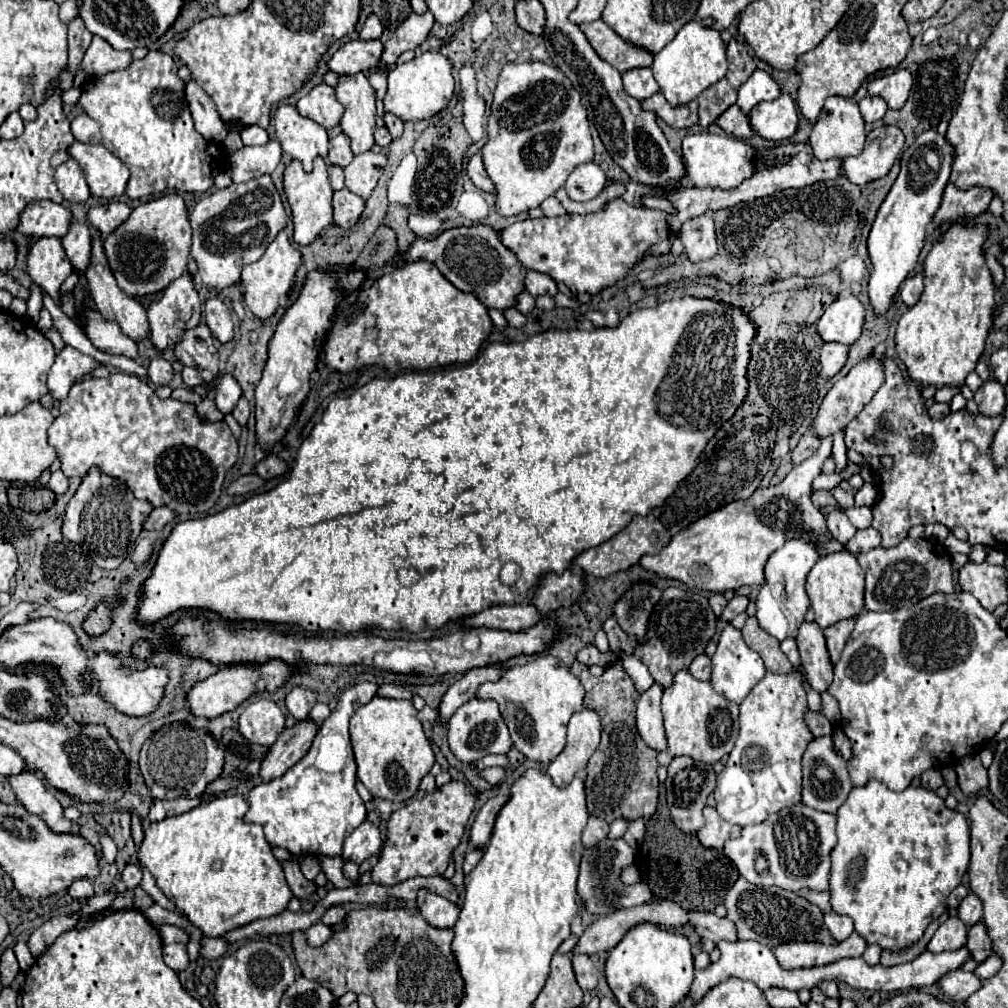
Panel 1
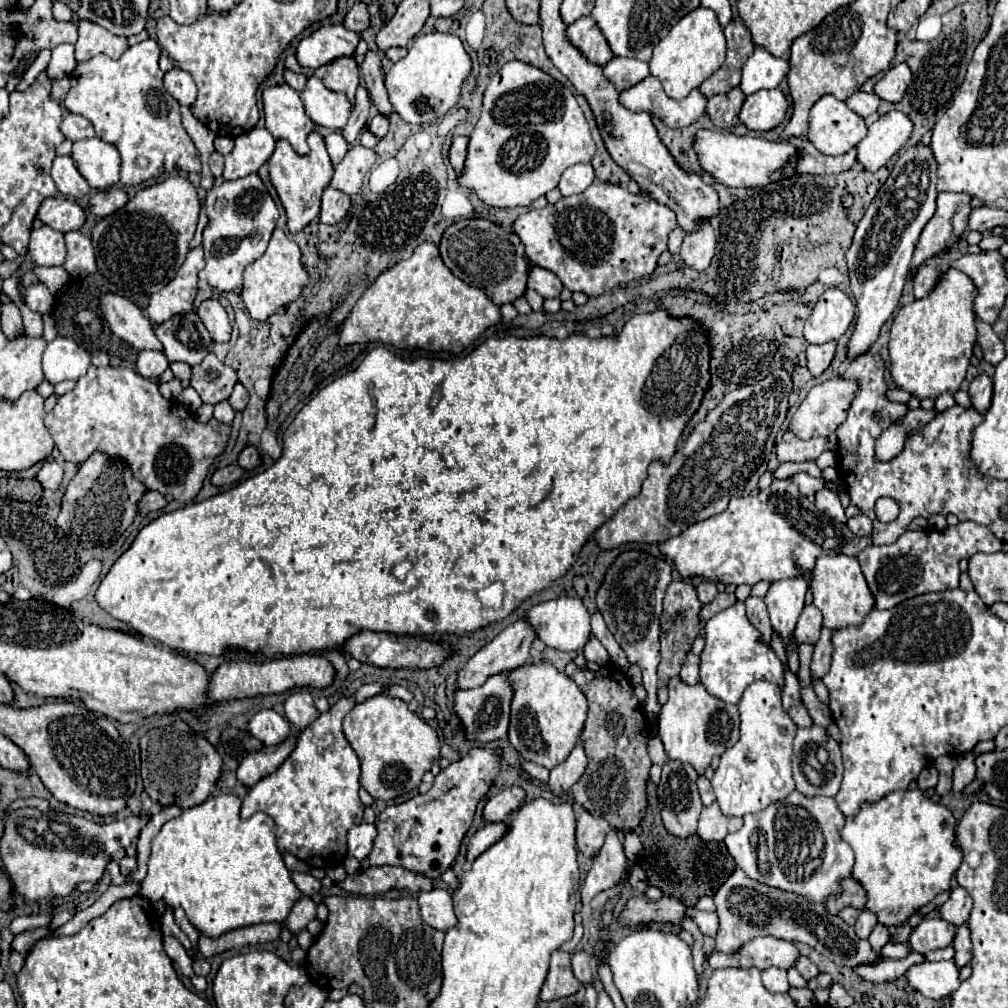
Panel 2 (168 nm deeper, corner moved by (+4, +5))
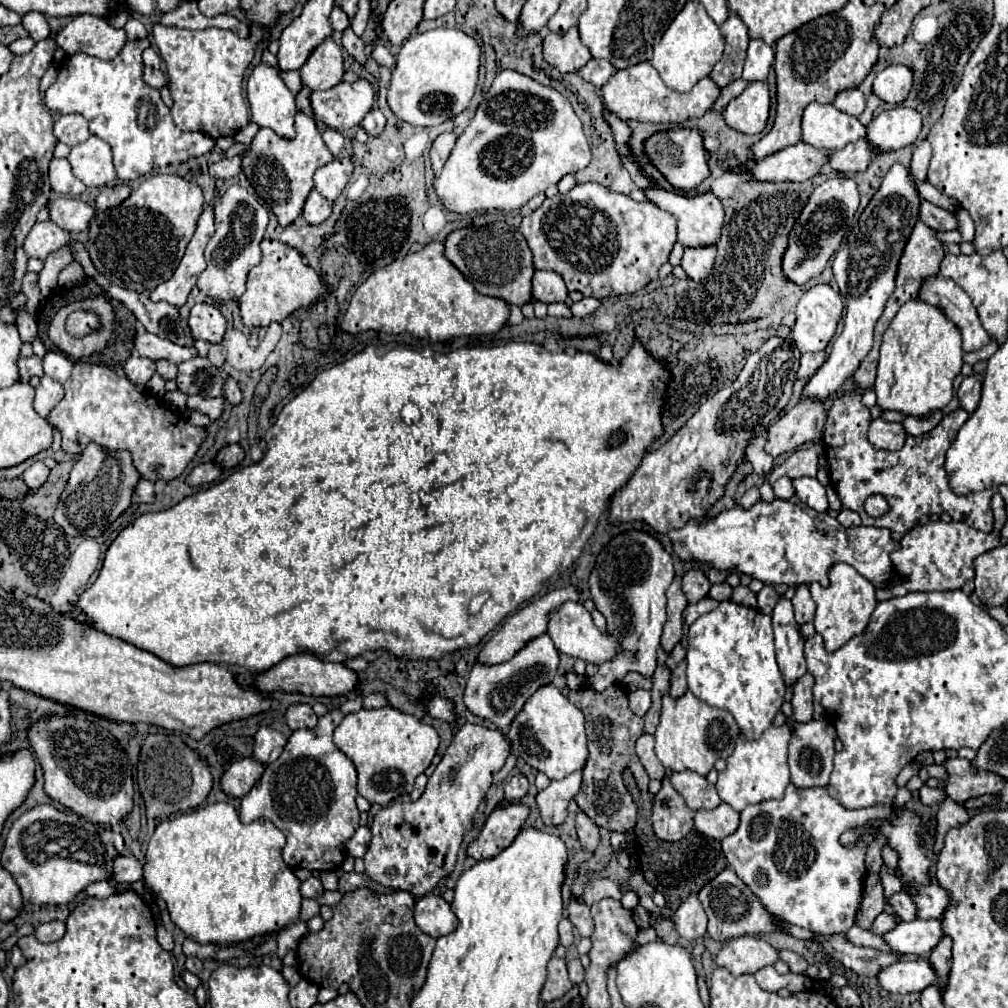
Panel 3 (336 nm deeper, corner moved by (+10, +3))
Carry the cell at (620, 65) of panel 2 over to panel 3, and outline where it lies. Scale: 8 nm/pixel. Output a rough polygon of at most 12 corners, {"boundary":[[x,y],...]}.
{"boundary":[[590,59],[578,73],[596,89],[618,69],[604,59]]}

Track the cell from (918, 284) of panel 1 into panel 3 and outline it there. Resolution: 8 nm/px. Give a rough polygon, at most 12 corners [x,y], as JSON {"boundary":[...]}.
{"boundary":[[924,279],[920,299],[960,327],[964,351],[990,335],[972,299],[952,279]]}

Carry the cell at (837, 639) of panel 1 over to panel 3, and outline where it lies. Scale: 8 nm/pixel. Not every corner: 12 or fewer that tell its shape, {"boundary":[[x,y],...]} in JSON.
{"boundary":[[812,673],[794,685],[794,719],[812,721]]}

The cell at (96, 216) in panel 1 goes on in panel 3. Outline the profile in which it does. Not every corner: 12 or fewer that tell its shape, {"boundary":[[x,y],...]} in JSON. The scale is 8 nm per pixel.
{"boundary":[[108,185],[96,197],[96,209],[120,205],[128,195],[128,185]]}

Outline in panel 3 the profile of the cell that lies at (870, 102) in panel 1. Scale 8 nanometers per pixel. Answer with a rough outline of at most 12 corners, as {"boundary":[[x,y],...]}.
{"boundary":[[858,89],[836,95],[834,107],[858,117],[866,99]]}

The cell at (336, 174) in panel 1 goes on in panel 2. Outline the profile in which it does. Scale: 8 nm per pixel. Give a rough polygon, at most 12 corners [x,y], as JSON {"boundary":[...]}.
{"boundary":[[342,133],[324,137],[332,163],[338,165],[348,151]]}

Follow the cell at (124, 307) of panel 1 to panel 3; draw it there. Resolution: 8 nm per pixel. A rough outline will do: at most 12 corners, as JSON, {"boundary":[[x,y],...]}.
{"boundary":[[152,333],[134,337],[140,355],[182,363],[196,349],[174,345]]}

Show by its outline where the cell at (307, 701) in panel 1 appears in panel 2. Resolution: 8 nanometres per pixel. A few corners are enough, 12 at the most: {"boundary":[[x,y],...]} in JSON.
{"boundary":[[308,691],[286,699],[284,709],[294,729],[306,729],[318,719]]}

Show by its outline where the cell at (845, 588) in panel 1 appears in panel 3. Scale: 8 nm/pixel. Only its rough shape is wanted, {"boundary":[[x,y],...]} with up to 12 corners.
{"boundary":[[848,563],[812,583],[814,627],[826,649],[866,629],[874,585]]}

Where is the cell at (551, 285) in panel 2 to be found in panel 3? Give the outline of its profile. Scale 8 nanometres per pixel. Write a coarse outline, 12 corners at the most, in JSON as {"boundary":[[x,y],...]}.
{"boundary":[[536,271],[532,297],[542,303],[568,297],[562,277]]}

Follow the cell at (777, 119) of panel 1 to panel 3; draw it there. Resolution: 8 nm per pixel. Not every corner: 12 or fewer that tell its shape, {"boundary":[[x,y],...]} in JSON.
{"boundary":[[750,83],[734,97],[726,123],[760,133],[770,115],[768,83]]}

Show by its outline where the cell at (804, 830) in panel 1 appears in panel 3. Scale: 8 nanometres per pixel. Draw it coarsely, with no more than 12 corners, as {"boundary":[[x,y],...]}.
{"boundary":[[788,785],[722,839],[782,921],[846,933],[864,855],[838,837],[890,815]]}

